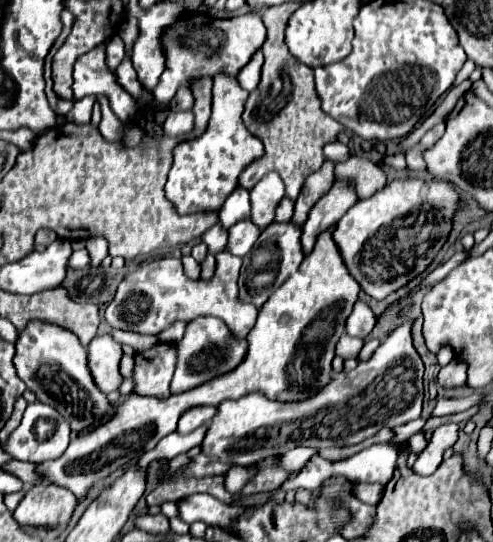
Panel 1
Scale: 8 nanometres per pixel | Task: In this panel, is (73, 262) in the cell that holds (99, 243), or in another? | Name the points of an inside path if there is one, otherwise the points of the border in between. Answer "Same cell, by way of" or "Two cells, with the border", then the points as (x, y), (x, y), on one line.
Two cells, with the border (85, 248), (87, 249), (87, 252), (89, 252), (89, 258), (91, 258), (91, 262), (89, 262), (90, 267)

